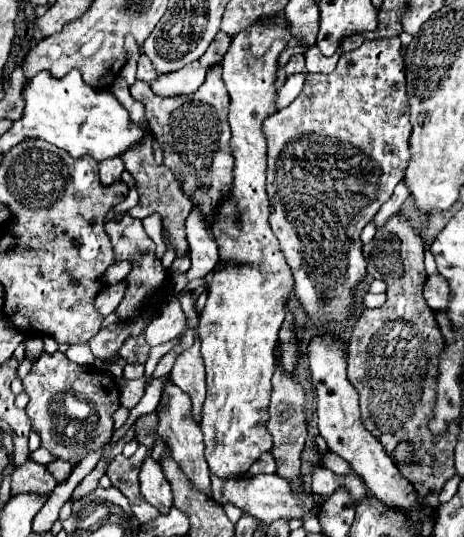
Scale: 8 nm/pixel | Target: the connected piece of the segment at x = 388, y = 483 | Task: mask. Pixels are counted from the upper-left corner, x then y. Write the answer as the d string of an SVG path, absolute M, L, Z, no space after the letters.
M335 334L313 336L309 342L309 362L311 362L311 384L317 396L317 416L319 416L319 434L325 438L329 450L343 456L359 478L365 480L369 492L377 496L387 506L403 508L411 514L413 520L421 520L423 512L417 506L417 494L409 480L397 470L389 454L385 454L381 442L365 430L359 414L359 398L357 390L347 378L347 356L343 350L343 342Z

